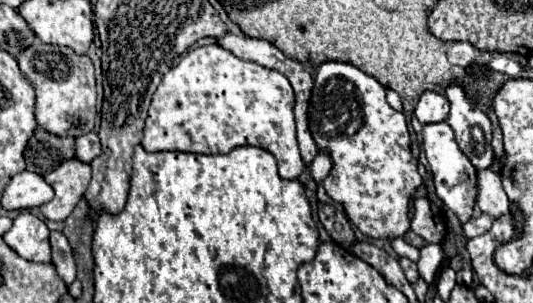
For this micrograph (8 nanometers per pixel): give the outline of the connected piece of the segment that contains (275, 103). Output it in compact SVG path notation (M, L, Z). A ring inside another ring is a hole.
M202 45L178 57L178 63L162 77L146 117L142 147L146 151L188 151L188 153L230 153L240 145L256 145L270 151L278 161L282 179L298 179L304 171L294 127L294 91L290 81L252 61L242 61L218 45Z

